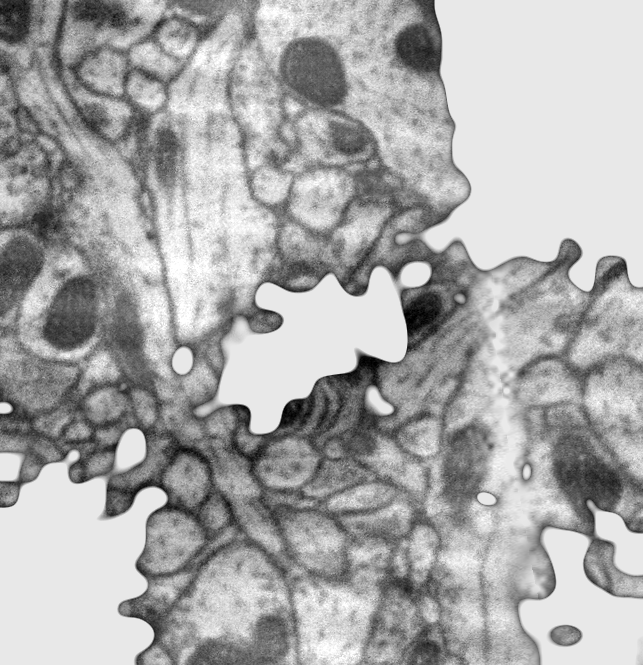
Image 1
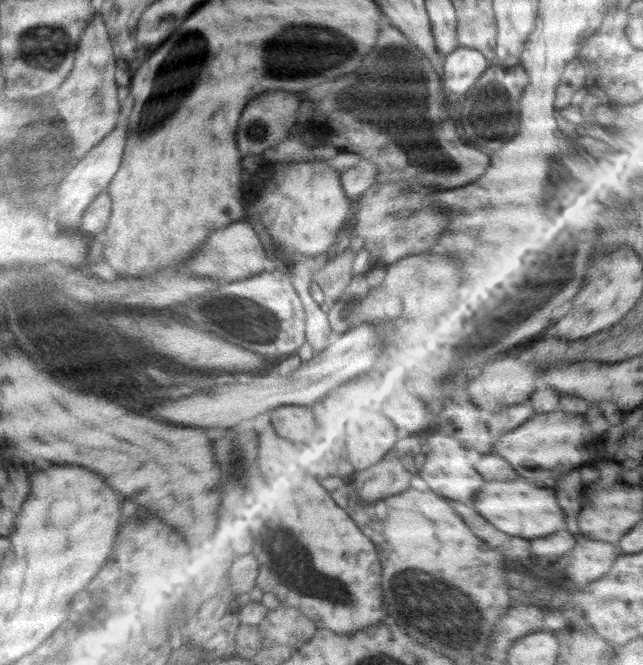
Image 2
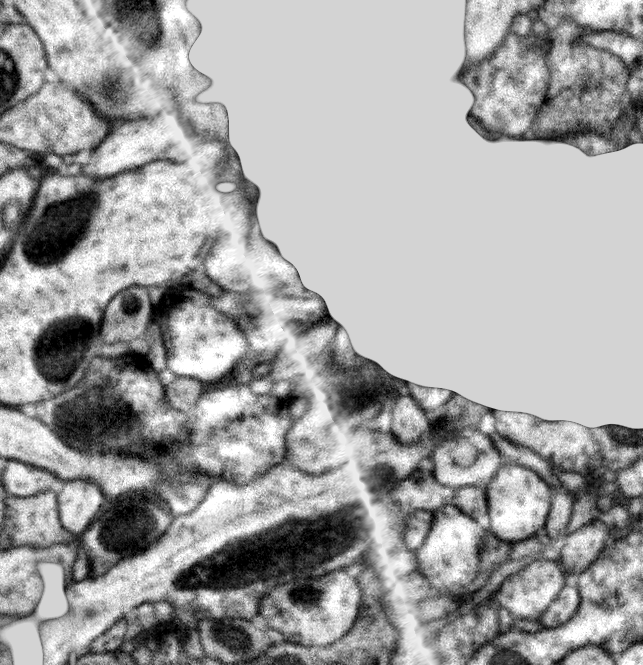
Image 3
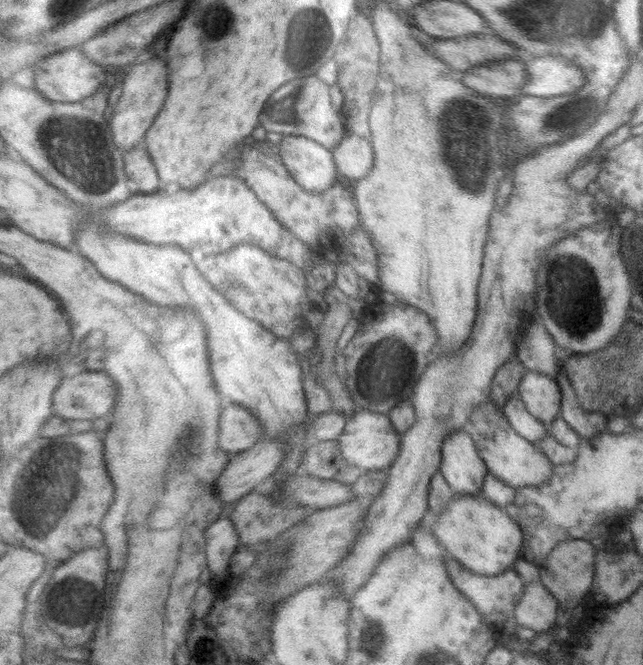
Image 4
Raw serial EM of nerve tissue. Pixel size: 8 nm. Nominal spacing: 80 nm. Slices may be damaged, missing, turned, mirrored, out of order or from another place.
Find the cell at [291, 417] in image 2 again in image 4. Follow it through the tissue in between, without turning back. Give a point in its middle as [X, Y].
[239, 433]

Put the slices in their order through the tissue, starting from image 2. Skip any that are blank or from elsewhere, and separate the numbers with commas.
2, 3, 1, 4

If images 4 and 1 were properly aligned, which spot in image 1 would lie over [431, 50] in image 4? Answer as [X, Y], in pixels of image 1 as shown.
[183, 71]

